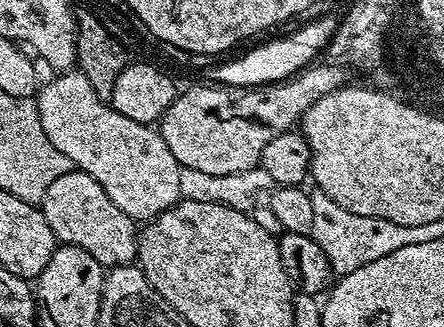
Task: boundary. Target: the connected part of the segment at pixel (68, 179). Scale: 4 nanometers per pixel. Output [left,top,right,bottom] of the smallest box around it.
[39,171,138,267]

